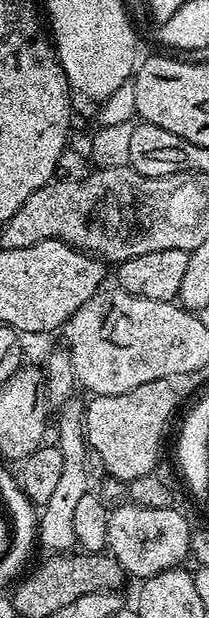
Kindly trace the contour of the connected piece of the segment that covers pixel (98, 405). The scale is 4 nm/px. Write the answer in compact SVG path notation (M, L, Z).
M167 379L147 381L131 393L118 395L94 395L84 408L85 441L90 452L97 454L105 466L106 476L128 481L135 477L154 474L157 458L161 455L161 438L165 426L177 407L174 384Z

